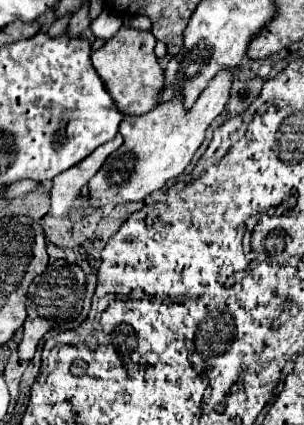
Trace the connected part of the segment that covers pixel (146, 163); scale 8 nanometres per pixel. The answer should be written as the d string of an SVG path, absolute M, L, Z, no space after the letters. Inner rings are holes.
M224 69L212 79L212 83L200 93L192 109L184 109L180 97L154 107L152 111L134 117L128 115L120 123L120 133L124 135L124 145L116 149L100 167L100 171L88 183L88 197L102 207L116 207L130 201L142 201L152 191L166 185L166 181L176 179L192 161L192 155L204 141L204 133L210 123L224 111L230 97L230 85L236 79L236 69Z

